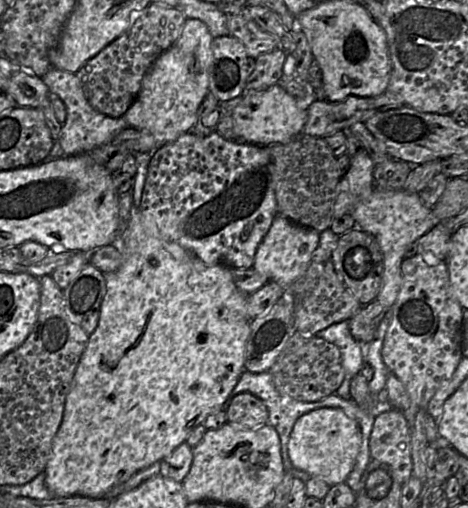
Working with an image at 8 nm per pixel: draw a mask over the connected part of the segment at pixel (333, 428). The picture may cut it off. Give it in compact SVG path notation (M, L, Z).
M339 408L311 410L297 419L288 441L293 468L323 479L330 487L345 483L353 469L362 442L358 424Z

